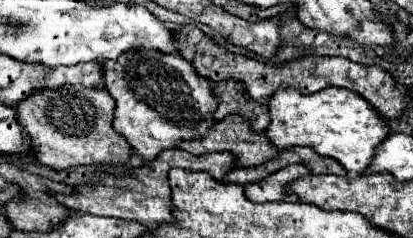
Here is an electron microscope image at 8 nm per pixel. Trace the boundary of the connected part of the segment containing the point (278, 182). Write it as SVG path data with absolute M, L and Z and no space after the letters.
M289 165L257 183L249 183L243 187L245 197L253 203L265 203L265 201L283 201L287 199L285 195L285 185L295 181L297 177L309 175L309 169L305 165Z

